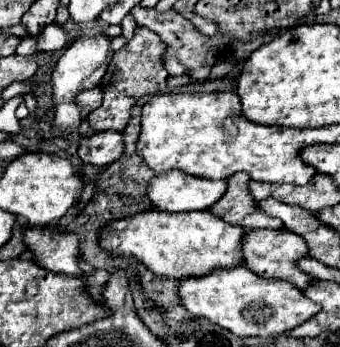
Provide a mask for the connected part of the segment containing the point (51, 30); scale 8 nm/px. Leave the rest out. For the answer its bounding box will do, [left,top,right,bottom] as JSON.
[37,23,71,51]

